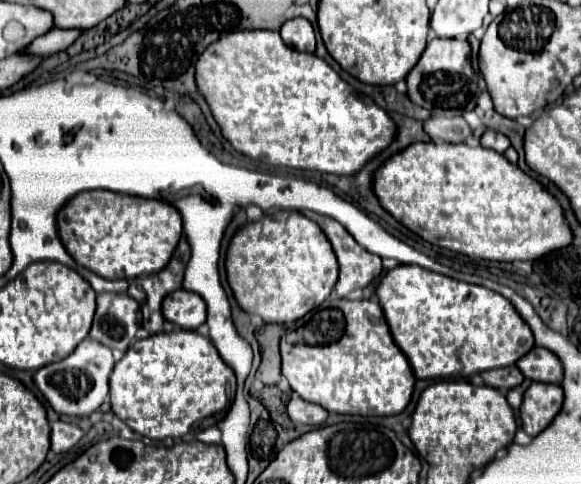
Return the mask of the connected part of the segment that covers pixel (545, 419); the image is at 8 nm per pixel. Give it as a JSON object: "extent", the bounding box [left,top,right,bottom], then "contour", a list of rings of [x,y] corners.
{"extent":[520,382,564,436],"contour":[[[532,382],[524,392],[524,400],[520,406],[524,432],[528,436],[540,434],[552,422],[552,418],[560,412],[562,402],[564,402],[562,386]]]}

